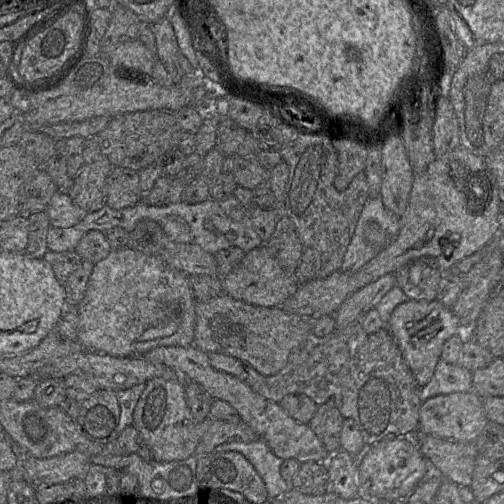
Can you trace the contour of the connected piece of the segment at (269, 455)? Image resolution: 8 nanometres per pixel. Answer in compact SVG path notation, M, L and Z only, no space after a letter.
M256 439L250 443L233 441L214 449L214 453L229 451L243 454L254 466L265 483L268 499L281 498L291 489L290 483L286 482L280 474L283 459L276 456L263 440Z

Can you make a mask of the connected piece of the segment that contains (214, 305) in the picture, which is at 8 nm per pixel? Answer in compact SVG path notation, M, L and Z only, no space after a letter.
M224 293L206 303L196 302L195 315L195 347L207 354L232 356L264 376L276 375L287 365L290 355L311 332L313 321L286 313L281 307L258 307Z

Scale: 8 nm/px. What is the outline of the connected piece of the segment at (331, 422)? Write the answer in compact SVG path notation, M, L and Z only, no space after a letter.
M325 403L318 406L308 424L329 454L334 454L341 449L340 434L344 419L333 403Z

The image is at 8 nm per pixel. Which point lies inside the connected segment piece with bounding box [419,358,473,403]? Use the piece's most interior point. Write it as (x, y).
(447, 378)

